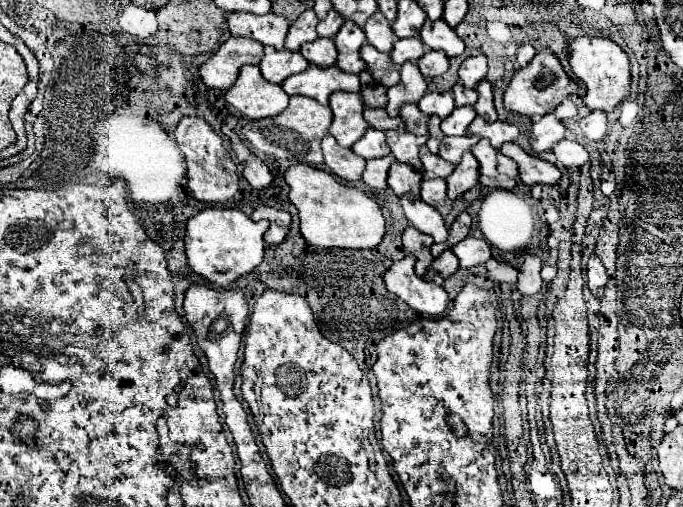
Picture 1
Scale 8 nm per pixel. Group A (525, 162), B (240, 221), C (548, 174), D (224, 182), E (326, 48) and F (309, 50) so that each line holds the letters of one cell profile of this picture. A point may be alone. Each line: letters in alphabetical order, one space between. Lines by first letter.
A C
B
D
E F

